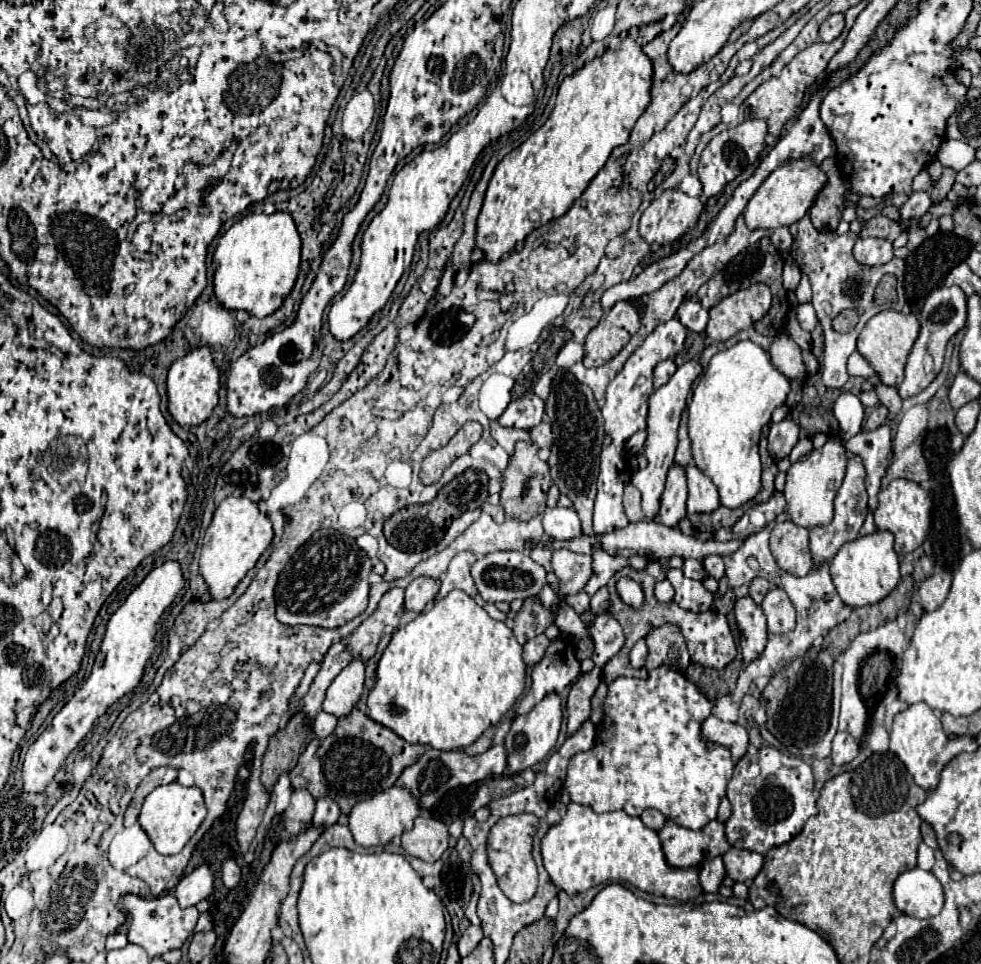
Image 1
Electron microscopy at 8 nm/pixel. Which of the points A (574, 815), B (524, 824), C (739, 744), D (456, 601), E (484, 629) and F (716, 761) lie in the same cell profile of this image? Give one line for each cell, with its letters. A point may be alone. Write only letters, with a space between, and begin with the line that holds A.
A
B
C
D E
F

